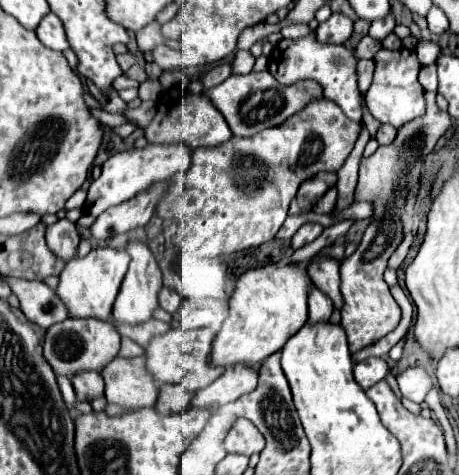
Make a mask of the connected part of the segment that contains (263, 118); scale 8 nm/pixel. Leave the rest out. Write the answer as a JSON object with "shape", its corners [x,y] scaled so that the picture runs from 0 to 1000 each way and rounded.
{"shape":[[[545,152],[545,156],[510,156],[488,177],[466,181],[453,202],[462,219],[484,236],[510,286],[549,286],[575,269],[610,265],[623,248],[662,227],[680,206],[697,206],[697,181],[688,173],[654,173],[654,181],[614,181],[584,152]]]}

